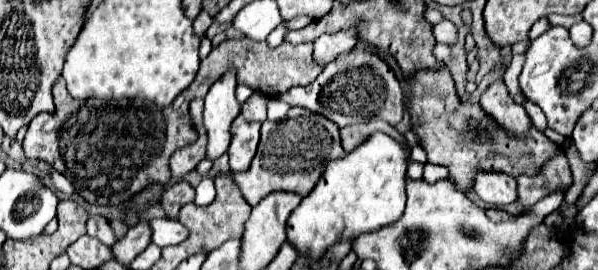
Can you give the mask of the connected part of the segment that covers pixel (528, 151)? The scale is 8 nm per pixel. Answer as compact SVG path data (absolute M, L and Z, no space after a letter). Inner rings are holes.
M445 66L437 72L421 70L415 74L415 80L405 84L405 98L409 110L413 112L413 128L427 150L427 160L447 166L449 178L453 178L455 186L463 192L473 188L473 172L477 168L509 172L511 176L535 176L547 160L561 152L561 146L551 142L537 128L533 128L533 136L529 136L529 140L513 140L503 128L497 128L497 124L493 124L493 120L489 120L479 106L461 104L455 96L455 86Z

